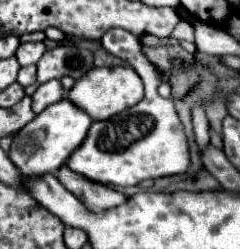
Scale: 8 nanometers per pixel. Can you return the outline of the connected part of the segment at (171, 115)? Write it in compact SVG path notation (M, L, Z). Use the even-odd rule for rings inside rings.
M111 28L103 34L101 44L107 52L131 62L135 72L145 80L145 98L133 108L127 108L109 120L93 122L91 132L87 134L87 140L83 142L79 150L71 154L71 160L67 160L67 166L73 172L93 182L115 184L115 186L137 186L143 180L185 174L191 166L187 136L183 132L183 124L175 112L173 102L157 94L159 72L143 56L141 42L127 30Z

